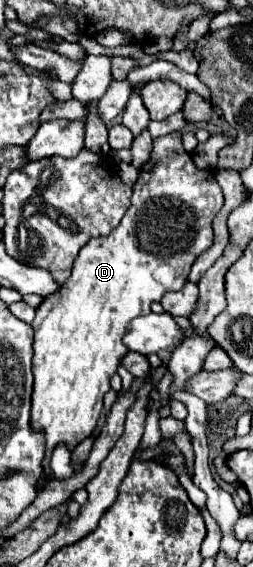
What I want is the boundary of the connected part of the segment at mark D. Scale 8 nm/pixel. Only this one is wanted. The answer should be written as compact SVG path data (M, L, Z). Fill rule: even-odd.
M181 132L153 140L151 158L139 170L139 180L133 186L131 208L121 218L119 226L107 236L91 238L81 248L69 280L61 286L61 290L57 290L57 294L51 294L39 304L37 316L31 324L35 330L31 426L35 430L45 430L45 474L51 474L47 464L59 442L65 442L73 450L75 444L95 430L99 412L103 410L103 396L109 390L109 378L117 372L123 354L127 354L123 336L129 320L149 314L151 304L161 302L165 292L181 290L197 256L213 244L211 222L223 208L223 192L213 172L215 170L211 168L201 170L195 166L193 156L181 144Z

